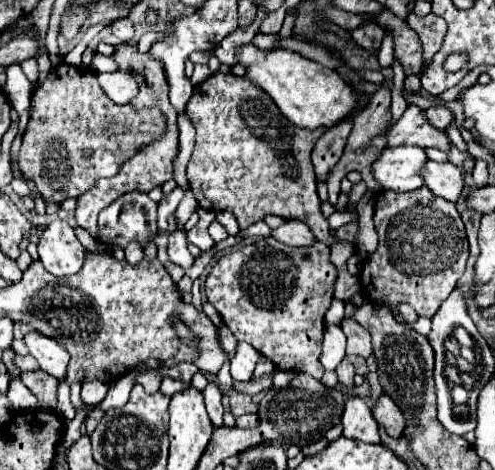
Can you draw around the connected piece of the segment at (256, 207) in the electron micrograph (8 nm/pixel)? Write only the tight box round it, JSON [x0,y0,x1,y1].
[186,73,334,243]

